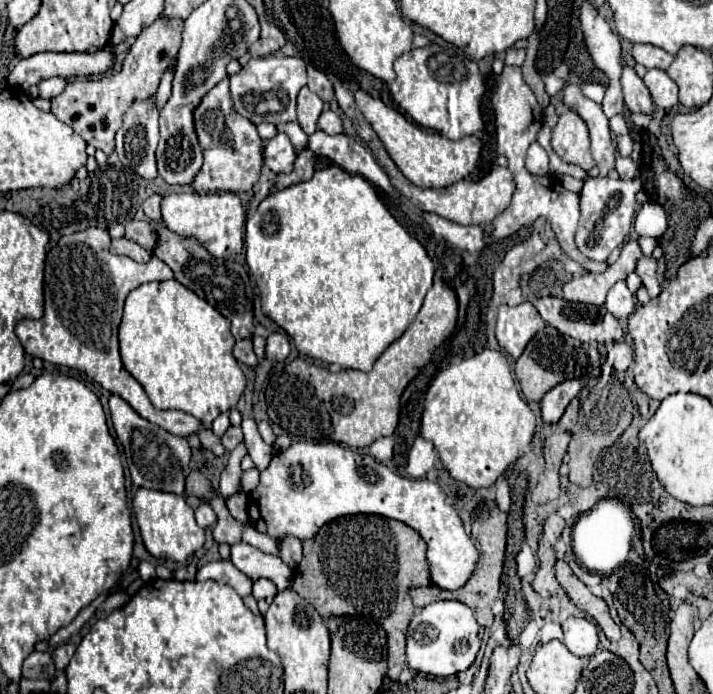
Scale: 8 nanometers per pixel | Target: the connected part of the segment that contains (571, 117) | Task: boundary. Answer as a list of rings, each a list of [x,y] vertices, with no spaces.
[[[571,110],[559,116],[557,126],[553,128],[551,144],[561,160],[577,164],[583,170],[591,170],[595,166],[595,160],[589,152],[589,130],[577,112]]]

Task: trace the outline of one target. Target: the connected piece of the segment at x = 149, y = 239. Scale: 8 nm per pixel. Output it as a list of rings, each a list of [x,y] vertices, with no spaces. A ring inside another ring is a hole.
[[[131,220],[125,224],[125,236],[137,244],[141,244],[143,248],[147,248],[149,252],[157,246],[157,232],[153,230],[155,226],[151,222],[145,220]]]

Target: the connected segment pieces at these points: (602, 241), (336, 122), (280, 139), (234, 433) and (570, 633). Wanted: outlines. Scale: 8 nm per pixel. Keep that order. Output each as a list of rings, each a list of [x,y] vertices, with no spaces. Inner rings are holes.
[[[587,178],[579,192],[581,218],[575,234],[575,244],[589,260],[607,260],[609,254],[623,244],[635,218],[635,194],[643,188],[641,178],[635,180],[611,180],[611,178]]]
[[[325,108],[317,120],[317,128],[327,132],[327,134],[341,134],[343,132],[343,120],[329,108]]]
[[[279,132],[279,134],[273,136],[271,140],[267,140],[263,156],[265,156],[265,164],[267,164],[275,174],[279,174],[279,172],[289,174],[289,172],[293,170],[295,158],[297,158],[297,154],[295,154],[295,150],[293,150],[293,146],[291,146],[287,134],[283,134],[283,132]]]
[[[229,426],[229,430],[225,432],[225,436],[221,440],[223,440],[223,444],[225,444],[227,450],[233,450],[241,442],[241,438],[243,438],[241,428],[239,426]]]
[[[569,616],[563,624],[565,646],[579,658],[589,658],[597,650],[597,626],[591,620]]]

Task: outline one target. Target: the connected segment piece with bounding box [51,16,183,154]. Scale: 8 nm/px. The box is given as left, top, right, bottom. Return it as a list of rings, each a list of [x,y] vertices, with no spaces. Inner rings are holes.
[[[161,16],[135,38],[121,68],[115,74],[103,76],[101,80],[69,80],[65,90],[51,98],[51,112],[61,122],[69,124],[87,144],[103,150],[105,154],[111,154],[115,150],[115,132],[123,124],[123,114],[135,100],[147,100],[157,92],[163,72],[179,52],[181,32],[183,20],[167,20]]]

